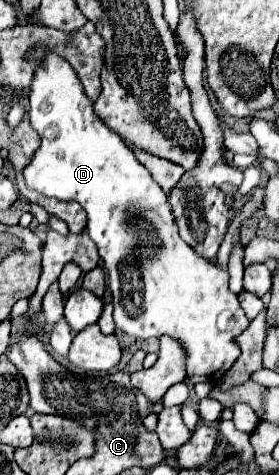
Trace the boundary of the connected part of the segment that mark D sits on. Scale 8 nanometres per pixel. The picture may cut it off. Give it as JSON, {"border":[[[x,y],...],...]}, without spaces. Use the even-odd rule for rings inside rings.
{"border":[[[47,54],[43,58],[31,82],[29,100],[29,122],[39,132],[41,146],[23,168],[25,184],[43,196],[53,196],[65,202],[75,200],[85,208],[87,232],[97,244],[99,256],[107,268],[117,328],[127,336],[141,340],[151,336],[159,338],[163,334],[181,340],[187,350],[187,378],[191,382],[219,382],[221,376],[239,358],[241,348],[235,338],[249,324],[237,300],[237,294],[229,292],[227,288],[227,270],[199,256],[189,244],[179,238],[179,230],[165,192],[159,188],[159,184],[155,184],[151,172],[147,172],[147,168],[135,158],[127,144],[95,116],[93,102],[85,96],[77,74],[65,58],[57,54]]]}

